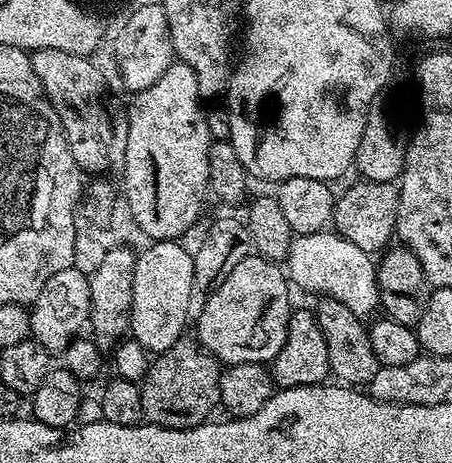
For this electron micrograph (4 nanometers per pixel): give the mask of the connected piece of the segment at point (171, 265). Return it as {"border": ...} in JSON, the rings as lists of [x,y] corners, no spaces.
{"border":[[[152,241],[149,247],[142,250],[136,256],[134,265],[134,293],[132,294],[132,326],[130,328],[131,338],[139,341],[144,350],[149,353],[168,351],[185,334],[184,326],[189,326],[188,306],[192,303],[194,288],[192,278],[194,277],[194,261],[192,254],[188,252],[183,242],[180,241]]]}

